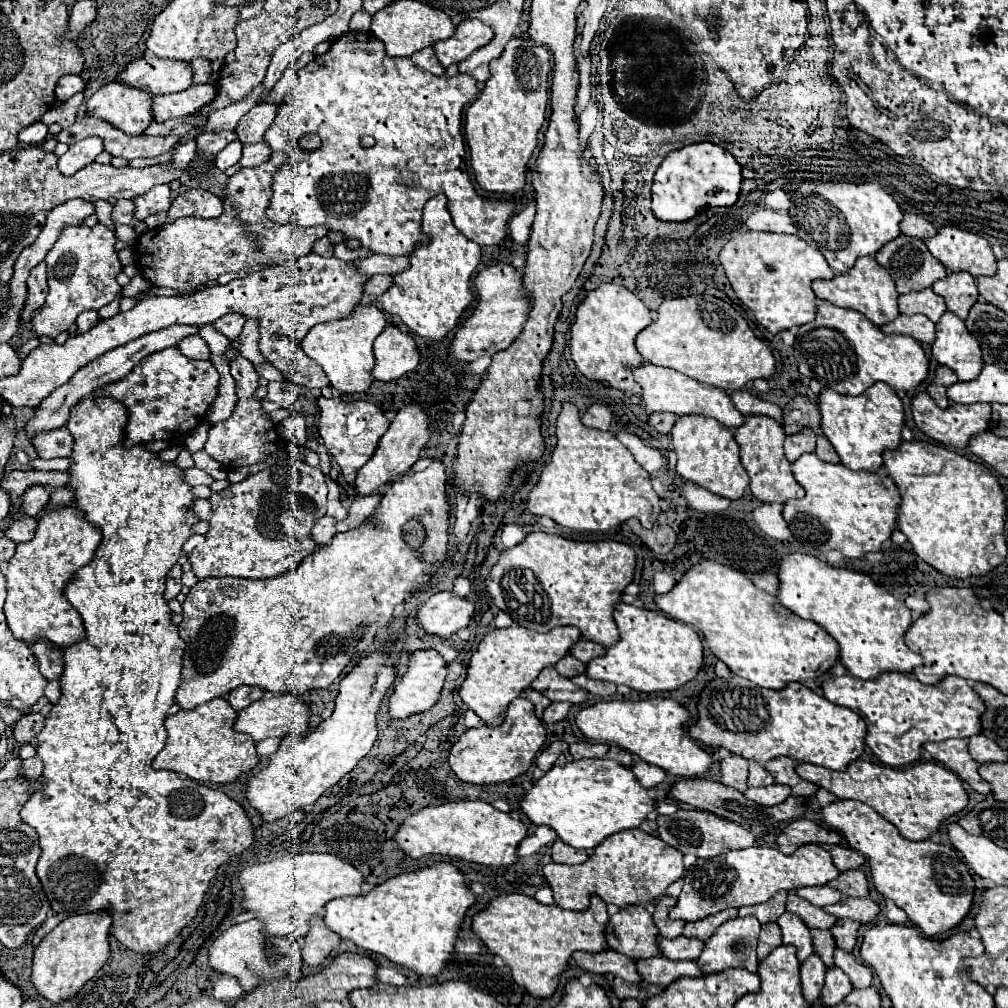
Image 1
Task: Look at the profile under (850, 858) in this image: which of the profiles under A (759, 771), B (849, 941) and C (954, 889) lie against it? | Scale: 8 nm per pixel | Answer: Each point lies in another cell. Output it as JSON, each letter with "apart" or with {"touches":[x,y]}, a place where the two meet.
{"A":"apart","B":"apart","C":{"touches":[859,853]}}

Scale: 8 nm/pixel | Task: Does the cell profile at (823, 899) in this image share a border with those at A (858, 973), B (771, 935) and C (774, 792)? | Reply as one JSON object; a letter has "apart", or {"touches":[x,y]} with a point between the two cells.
{"A":"apart","B":"apart","C":"apart"}

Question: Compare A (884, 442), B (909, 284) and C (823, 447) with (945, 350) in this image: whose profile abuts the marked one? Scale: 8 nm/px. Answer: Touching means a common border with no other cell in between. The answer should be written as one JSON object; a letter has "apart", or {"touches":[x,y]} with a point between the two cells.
{"A":"apart","B":"apart","C":"apart"}

